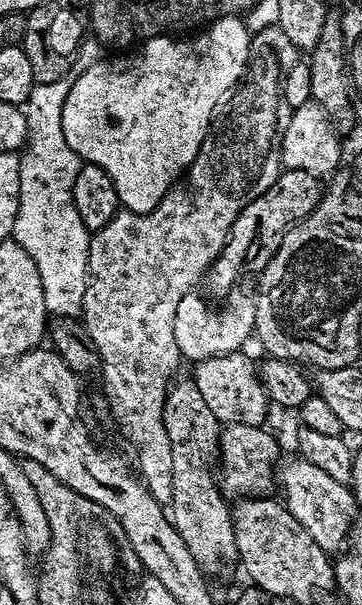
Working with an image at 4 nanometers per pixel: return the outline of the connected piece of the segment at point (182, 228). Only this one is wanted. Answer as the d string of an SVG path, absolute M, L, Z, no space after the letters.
M271 27L271 28L264 28L263 30L259 30L258 32L252 33L249 37L249 57L247 58L247 66L245 67L245 75L241 78L241 83L237 85L236 88L233 89L232 92L229 93L227 97L227 102L222 103L219 111L214 115L210 125L209 125L209 135L205 137L205 141L203 142L203 146L199 150L199 154L196 158L193 159L193 163L189 165L187 171L184 173L183 179L178 183L176 186L169 189L169 192L162 198L159 202L159 206L155 206L154 208L141 211L141 210L121 210L118 211L116 216L111 218L111 222L107 222L107 226L103 226L102 228L96 229L92 233L91 239L89 241L89 285L87 286L87 290L85 291L85 297L83 298L83 306L81 307L83 313L83 323L85 325L85 333L89 335L90 342L93 343L93 348L97 351L97 359L103 365L103 372L105 368L105 388L109 391L109 400L113 403L113 412L117 415L117 420L121 423L121 428L125 431L125 436L129 439L129 444L133 447L133 452L137 455L137 466L141 470L139 471L139 479L142 484L148 488L149 492L152 496L158 500L160 504L163 506L168 505L173 498L173 471L171 470L171 438L167 438L167 426L163 426L163 406L165 405L165 399L167 398L167 394L169 393L169 385L174 383L175 377L178 375L177 367L180 364L183 364L183 357L181 351L179 350L179 346L175 342L175 309L179 307L179 302L183 299L183 294L187 294L188 292L194 291L198 286L197 283L202 283L203 277L208 273L209 267L213 265L213 263L217 260L217 255L223 250L223 246L226 242L229 241L229 231L231 230L231 226L235 222L235 218L239 218L239 214L245 209L254 198L256 198L259 194L263 194L266 192L269 187L276 182L278 176L281 175L283 171L283 165L281 163L281 143L283 142L283 134L287 130L287 122L289 121L289 113L291 109L287 106L287 98L283 98L283 86L281 85L281 81L284 80L285 74L291 70L291 66L295 66L299 63L299 49L296 48L293 43L291 42L291 38L287 38L287 34L283 34L283 30L279 27Z

